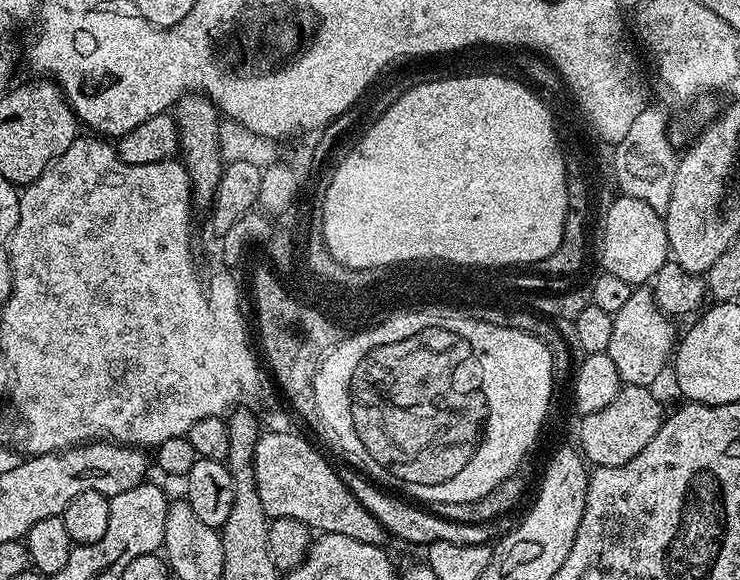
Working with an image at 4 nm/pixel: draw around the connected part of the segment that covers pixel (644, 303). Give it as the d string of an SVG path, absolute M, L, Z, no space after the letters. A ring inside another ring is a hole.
M648 286L633 287L630 299L622 305L622 310L612 313L614 330L610 334L610 346L607 354L614 361L614 367L620 375L621 385L642 386L643 388L655 385L655 380L664 372L664 367L669 367L674 356L674 349L678 343L678 331L673 321L657 306L652 296L652 289Z

